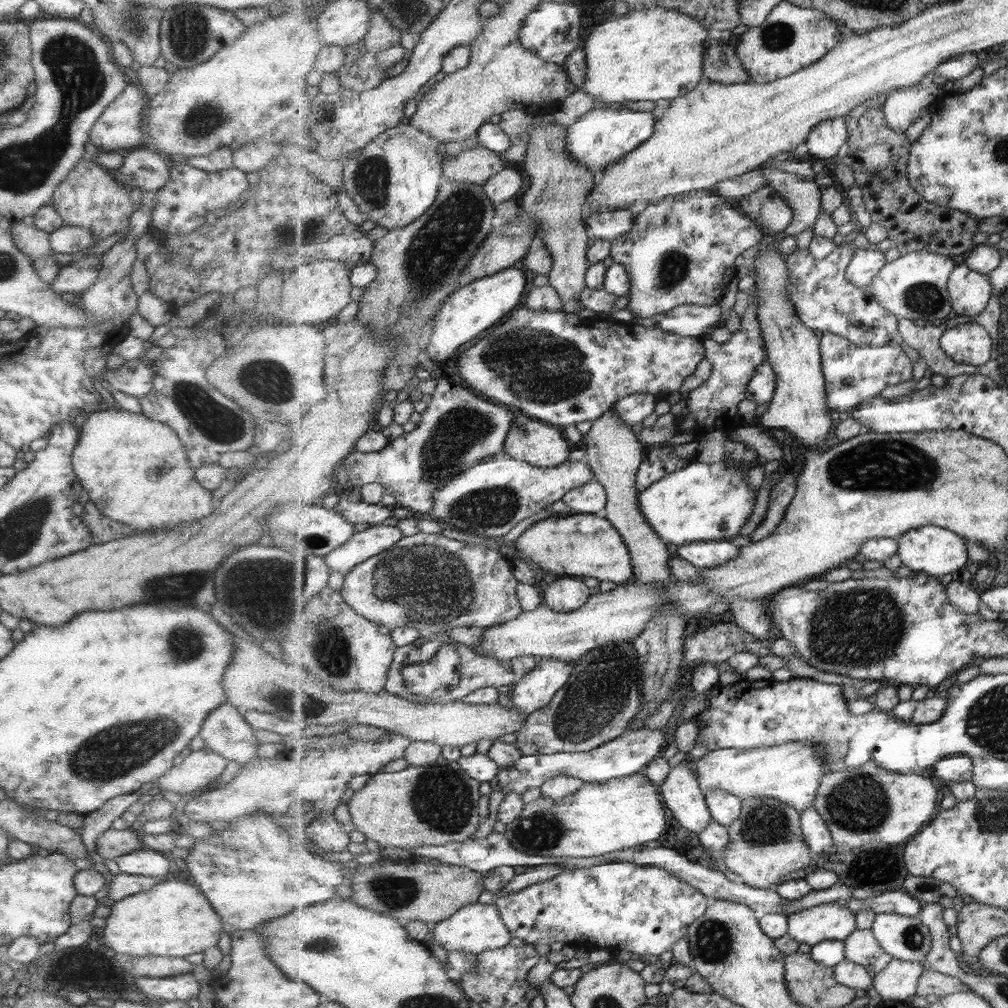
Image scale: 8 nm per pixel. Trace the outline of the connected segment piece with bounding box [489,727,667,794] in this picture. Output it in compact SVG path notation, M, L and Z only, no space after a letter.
M647 727L633 730L618 740L607 742L601 748L587 752L523 755L513 766L501 767L489 784L492 790L500 790L504 794L509 792L523 794L527 792L527 788L541 788L546 782L558 776L580 778L585 783L601 783L615 778L626 778L641 772L652 760L662 756L667 745L666 730L666 727L659 730Z

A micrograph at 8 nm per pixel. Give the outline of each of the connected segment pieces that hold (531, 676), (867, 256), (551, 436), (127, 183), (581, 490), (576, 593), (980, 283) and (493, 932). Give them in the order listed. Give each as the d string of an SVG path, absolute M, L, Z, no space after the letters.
M539 659L535 670L529 672L513 688L511 703L523 716L549 706L553 698L568 685L575 664L555 659Z
M857 250L846 275L857 286L868 286L887 265L887 258L878 250Z
M515 411L504 450L514 459L548 468L565 464L573 446L565 438L562 428Z
M140 147L123 157L121 166L109 173L117 185L128 191L139 188L142 192L156 192L167 181L169 164L163 156Z
M597 480L570 490L563 502L567 504L572 513L603 514L608 496L606 488Z
M558 576L544 590L544 604L555 612L573 612L587 604L587 601L593 596L591 589L585 585L582 578Z
M963 261L951 273L948 291L958 320L966 320L987 308L992 299L993 285L989 274L976 272Z
M479 902L464 906L451 918L432 925L431 937L437 945L443 946L448 953L459 951L459 953L481 955L487 950L504 948L511 942L511 931L503 922L498 906L495 902L481 904Z

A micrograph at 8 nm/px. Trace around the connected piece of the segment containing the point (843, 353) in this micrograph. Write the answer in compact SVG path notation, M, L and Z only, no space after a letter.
M823 333L820 346L828 405L830 410L836 411L841 416L849 415L867 399L879 397L887 386L901 384L913 378L913 360L905 354L899 341L891 341L885 346L859 348L837 334Z

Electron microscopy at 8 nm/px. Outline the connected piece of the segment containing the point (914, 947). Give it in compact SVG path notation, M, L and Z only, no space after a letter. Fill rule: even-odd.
M875 914L870 929L888 954L907 962L923 962L934 944L930 928L920 917Z

